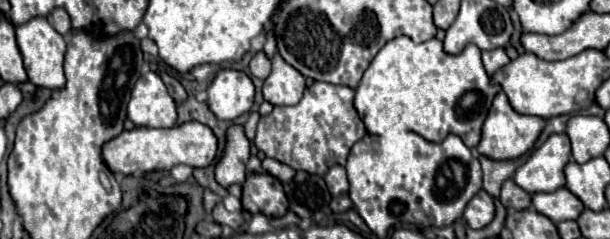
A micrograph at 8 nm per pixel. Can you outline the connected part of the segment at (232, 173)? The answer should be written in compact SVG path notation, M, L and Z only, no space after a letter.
M232 124L226 130L224 154L216 164L216 182L224 188L232 184L244 184L246 162L250 158L250 140L246 138L242 124Z

